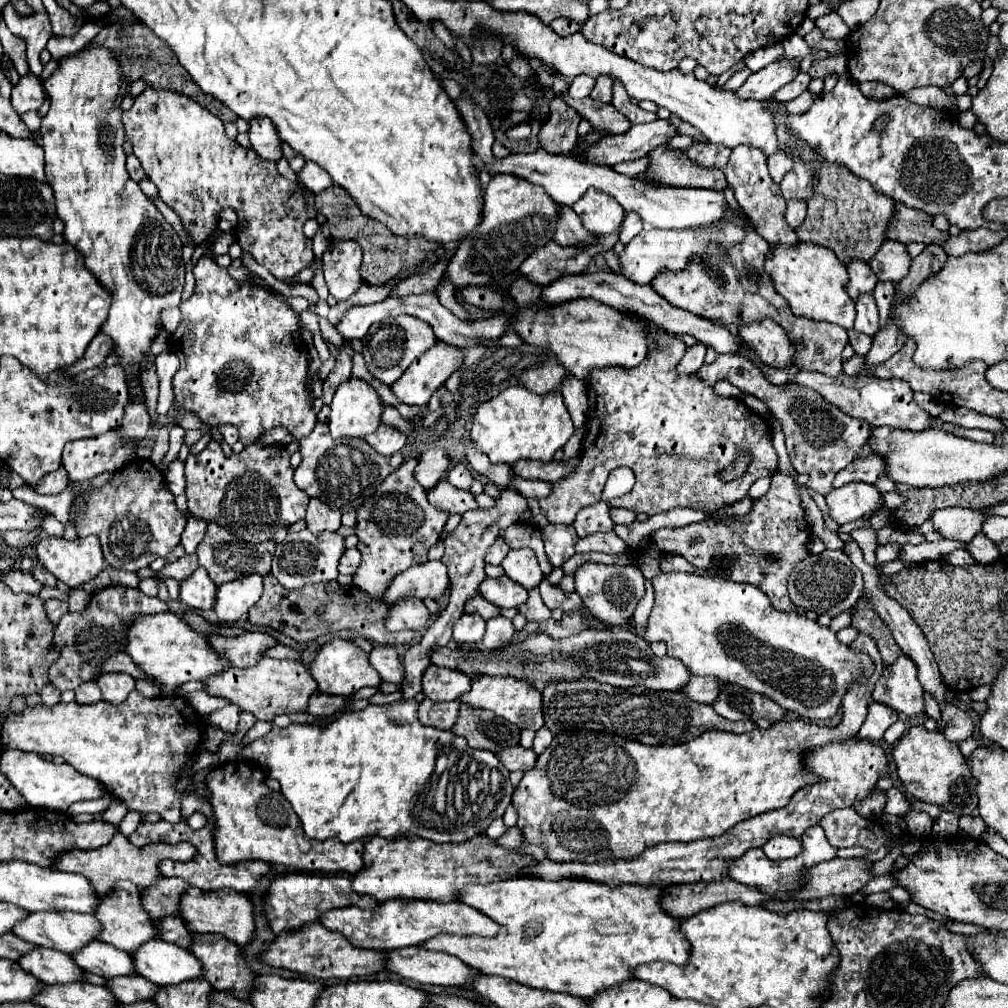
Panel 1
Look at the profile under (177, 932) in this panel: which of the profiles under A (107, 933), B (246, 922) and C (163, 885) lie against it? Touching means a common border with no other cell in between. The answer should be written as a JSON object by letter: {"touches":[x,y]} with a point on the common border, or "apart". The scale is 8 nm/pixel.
{"A":{"touches":[155,926]},"B":{"touches":[184,924]},"C":{"touches":[165,916]}}

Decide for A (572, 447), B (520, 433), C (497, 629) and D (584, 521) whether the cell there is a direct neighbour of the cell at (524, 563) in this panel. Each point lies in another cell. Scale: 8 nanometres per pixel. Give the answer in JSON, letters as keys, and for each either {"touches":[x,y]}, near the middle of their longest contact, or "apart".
{"A":"apart","B":"apart","C":"apart","D":"apart"}

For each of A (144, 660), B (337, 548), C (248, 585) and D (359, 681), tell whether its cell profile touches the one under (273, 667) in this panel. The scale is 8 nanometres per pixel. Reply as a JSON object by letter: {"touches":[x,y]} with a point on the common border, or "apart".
{"A":{"touches":[215,673]},"B":"apart","C":"apart","D":{"touches":[312,677]}}

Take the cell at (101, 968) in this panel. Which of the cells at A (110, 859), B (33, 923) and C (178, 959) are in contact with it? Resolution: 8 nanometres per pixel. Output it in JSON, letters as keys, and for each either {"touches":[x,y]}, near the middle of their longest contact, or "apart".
{"A":"apart","B":{"touches":[83,946]},"C":{"touches":[133,963]}}

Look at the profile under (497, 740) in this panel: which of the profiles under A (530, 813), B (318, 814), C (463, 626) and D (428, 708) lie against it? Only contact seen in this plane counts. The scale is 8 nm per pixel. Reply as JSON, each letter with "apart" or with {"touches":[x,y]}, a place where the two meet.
{"A":"apart","B":{"touches":[469,744]},"C":"apart","D":{"touches":[457,715]}}

